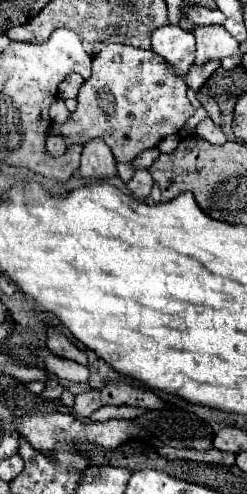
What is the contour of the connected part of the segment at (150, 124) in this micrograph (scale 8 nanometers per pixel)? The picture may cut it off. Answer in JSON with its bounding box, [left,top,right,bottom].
[49,43,195,163]

